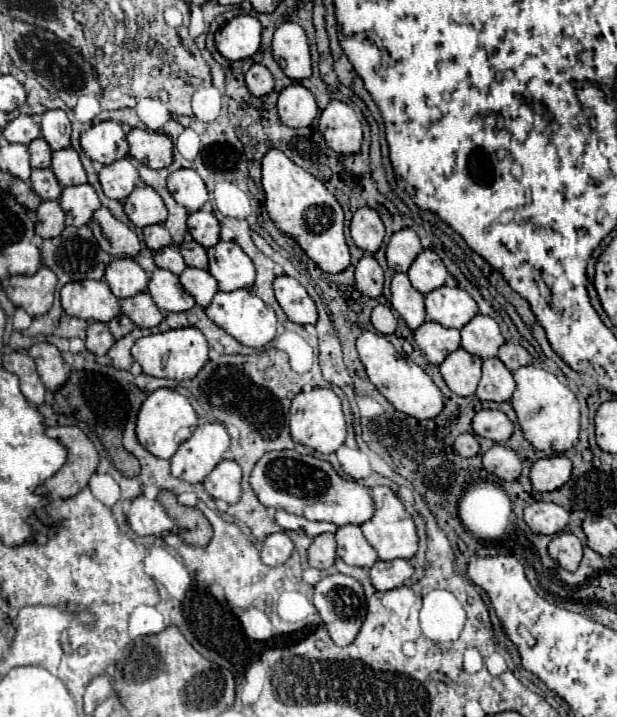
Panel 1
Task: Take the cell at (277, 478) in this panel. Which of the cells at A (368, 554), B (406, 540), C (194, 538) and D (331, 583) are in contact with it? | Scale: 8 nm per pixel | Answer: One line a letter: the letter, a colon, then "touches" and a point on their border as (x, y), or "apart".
A: touches (349, 523)
B: touches (372, 506)
C: apart
D: apart

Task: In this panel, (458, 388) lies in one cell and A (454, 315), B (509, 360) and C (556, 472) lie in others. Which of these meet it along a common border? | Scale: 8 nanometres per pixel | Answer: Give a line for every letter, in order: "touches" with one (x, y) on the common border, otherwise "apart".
A: apart
B: apart
C: apart

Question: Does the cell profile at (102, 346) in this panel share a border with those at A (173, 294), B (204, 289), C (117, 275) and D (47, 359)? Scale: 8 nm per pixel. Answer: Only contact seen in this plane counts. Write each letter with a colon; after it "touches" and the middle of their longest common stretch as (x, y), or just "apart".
A: apart
B: apart
C: apart
D: apart

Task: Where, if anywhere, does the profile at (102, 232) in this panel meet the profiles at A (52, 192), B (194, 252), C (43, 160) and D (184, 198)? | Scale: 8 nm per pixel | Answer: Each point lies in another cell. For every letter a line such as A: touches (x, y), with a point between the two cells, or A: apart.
A: apart
B: apart
C: apart
D: apart

